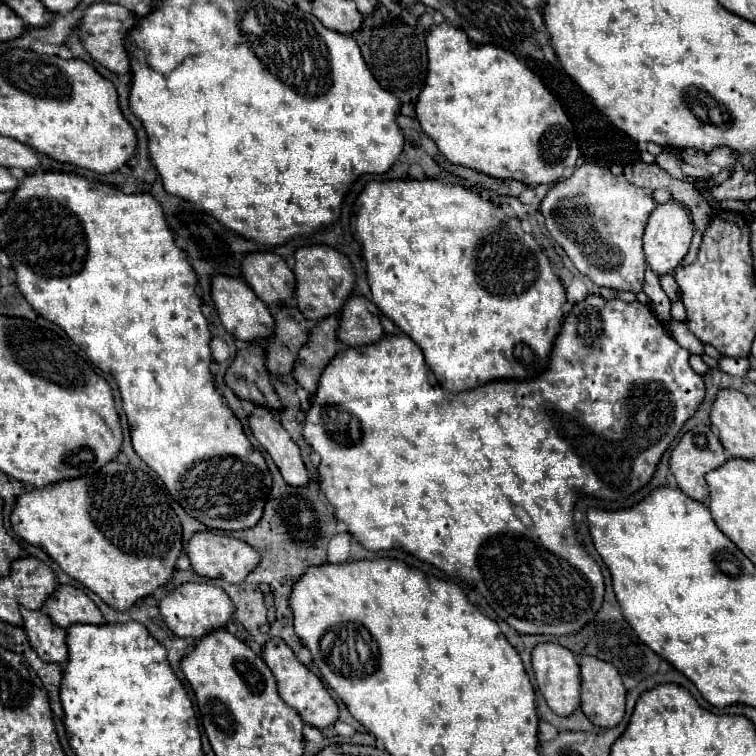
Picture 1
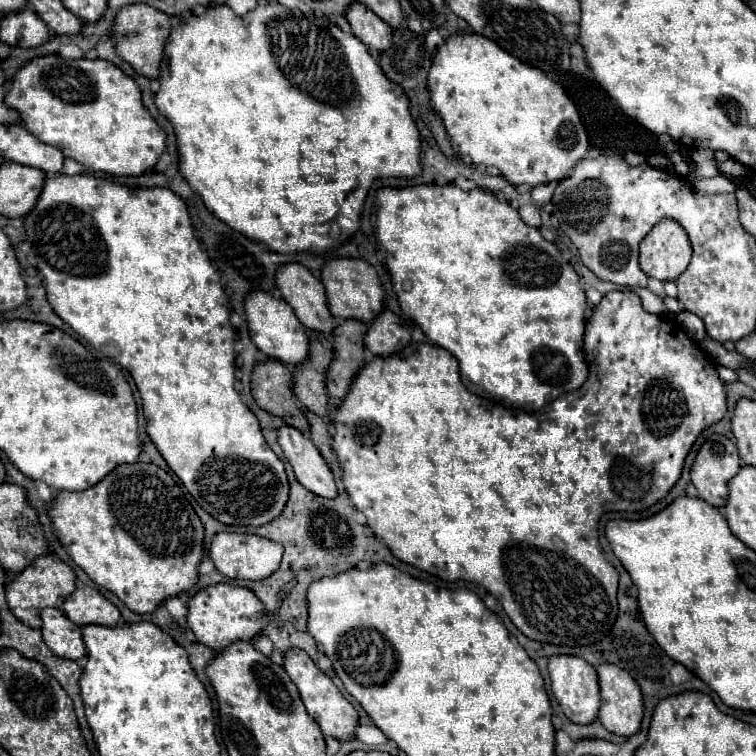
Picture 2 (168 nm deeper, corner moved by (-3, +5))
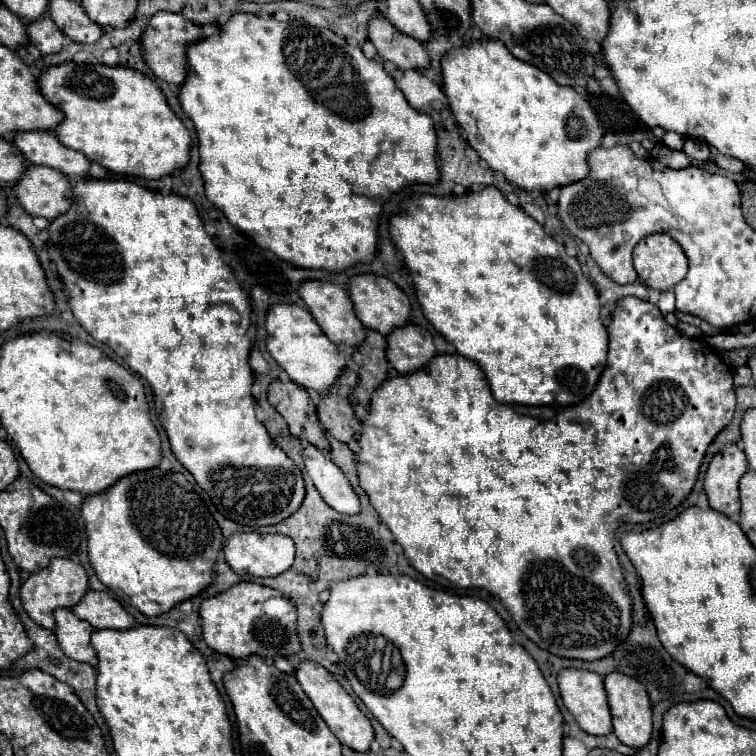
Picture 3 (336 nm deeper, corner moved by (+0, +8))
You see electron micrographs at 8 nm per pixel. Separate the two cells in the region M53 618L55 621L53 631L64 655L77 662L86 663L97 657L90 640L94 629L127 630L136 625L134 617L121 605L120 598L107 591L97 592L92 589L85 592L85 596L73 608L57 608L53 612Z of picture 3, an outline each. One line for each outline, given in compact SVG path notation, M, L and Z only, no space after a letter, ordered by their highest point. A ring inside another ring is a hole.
M89 589L71 610L95 629L127 630L136 625L134 617L121 605L120 598L107 591Z
M57 608L53 618L53 631L64 655L77 662L92 662L97 657L90 640L95 628L68 608Z

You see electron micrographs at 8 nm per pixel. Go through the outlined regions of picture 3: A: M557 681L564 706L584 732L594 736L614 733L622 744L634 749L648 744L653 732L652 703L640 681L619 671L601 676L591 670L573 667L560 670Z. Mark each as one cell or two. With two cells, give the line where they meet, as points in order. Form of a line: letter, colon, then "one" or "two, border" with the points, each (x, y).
A: two, border (603, 676), (602, 682), (611, 715), (613, 732)

